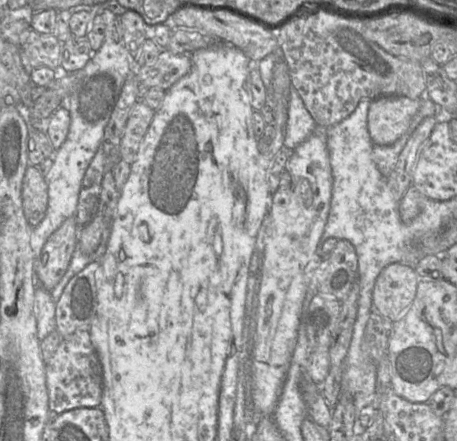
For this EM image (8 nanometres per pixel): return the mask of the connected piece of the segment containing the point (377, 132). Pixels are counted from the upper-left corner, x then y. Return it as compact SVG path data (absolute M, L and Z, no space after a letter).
M382 96L370 103L367 128L373 145L387 146L403 136L420 107L419 99Z

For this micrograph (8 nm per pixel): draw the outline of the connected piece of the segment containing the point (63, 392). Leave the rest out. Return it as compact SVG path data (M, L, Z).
M88 330L62 338L54 355L45 363L50 420L76 408L100 407L103 393L102 368Z

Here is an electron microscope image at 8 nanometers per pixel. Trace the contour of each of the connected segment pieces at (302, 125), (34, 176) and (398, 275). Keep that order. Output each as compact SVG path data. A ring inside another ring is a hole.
M292 85L284 146L295 149L315 132L317 132L317 124Z
M29 165L22 184L22 202L25 217L33 228L44 218L48 205L48 187L45 177L35 166Z
M392 263L379 273L372 292L373 310L394 322L411 306L419 277L414 268Z

